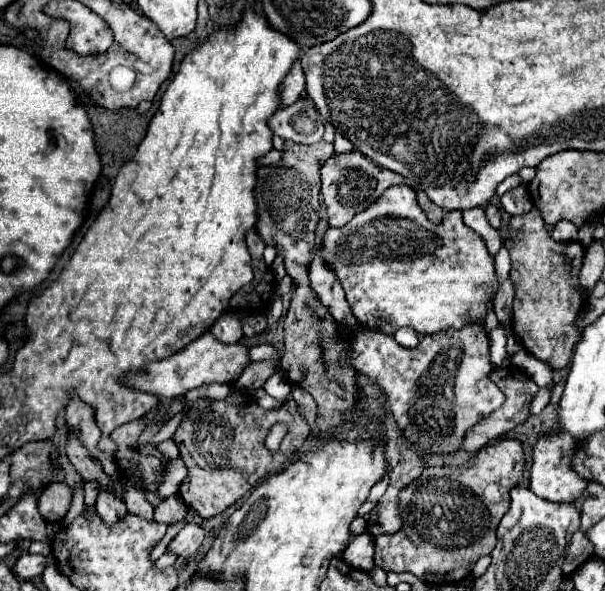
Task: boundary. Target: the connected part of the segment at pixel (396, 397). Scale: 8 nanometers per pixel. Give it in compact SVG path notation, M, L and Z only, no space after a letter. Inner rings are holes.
M471 322L463 326L461 330L443 330L443 332L425 335L419 346L415 346L411 352L401 352L393 336L361 330L351 336L351 350L347 360L349 360L349 366L353 366L353 370L371 376L383 388L403 436L411 440L411 444L421 454L427 454L427 456L455 454L463 442L467 428L477 424L481 418L497 410L501 402L505 402L505 396L489 380L489 372L491 372L489 336L485 326L479 322Z

